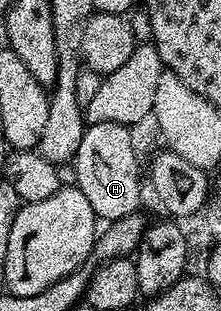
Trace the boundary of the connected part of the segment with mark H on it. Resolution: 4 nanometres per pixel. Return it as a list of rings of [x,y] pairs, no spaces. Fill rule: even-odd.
[[[95,123],[85,130],[79,151],[71,162],[77,172],[76,188],[87,195],[87,203],[102,222],[112,223],[138,212],[141,205],[141,165],[133,146],[130,126],[119,123]]]

